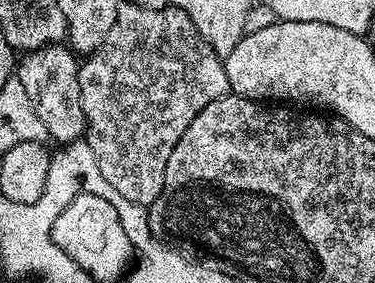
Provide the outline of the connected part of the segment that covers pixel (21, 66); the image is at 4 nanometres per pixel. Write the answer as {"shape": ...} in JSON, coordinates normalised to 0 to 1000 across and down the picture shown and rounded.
{"shape":[[[165,155],[128,159],[123,173],[72,180],[45,216],[45,269],[67,307],[67,325],[88,364],[88,392],[120,435],[128,488],[160,516],[208,498],[229,473],[232,424],[216,364],[216,293],[211,290],[213,205],[197,184],[168,187]]]}

